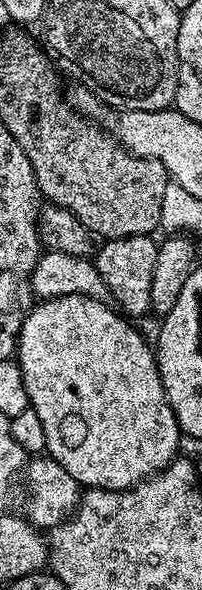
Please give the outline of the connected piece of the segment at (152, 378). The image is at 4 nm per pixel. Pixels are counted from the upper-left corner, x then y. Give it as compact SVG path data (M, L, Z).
M69 295L59 299L48 299L31 307L18 334L16 362L24 377L24 389L28 393L30 402L29 410L34 411L36 417L40 417L40 425L44 427L44 441L49 458L57 461L64 469L68 469L68 473L72 473L74 480L83 488L100 491L127 491L129 487L134 487L142 480L149 479L151 475L157 475L158 472L164 470L179 454L178 442L183 442L184 436L178 430L178 422L172 409L166 404L164 385L160 381L158 361L151 344L150 347L146 344L145 337L134 328L137 326L133 322L123 318L113 306L110 308L105 307L106 305L103 300L93 299L87 295Z

